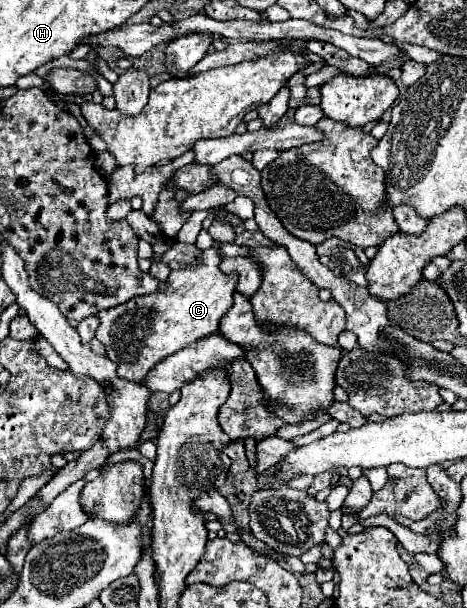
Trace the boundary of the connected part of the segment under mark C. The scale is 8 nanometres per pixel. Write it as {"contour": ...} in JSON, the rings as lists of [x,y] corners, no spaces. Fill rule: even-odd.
{"contour":[[[214,241],[210,249],[206,249],[196,263],[190,263],[184,269],[170,271],[168,279],[160,285],[160,289],[152,295],[140,295],[132,297],[124,305],[116,305],[112,309],[100,311],[96,317],[100,319],[100,329],[96,333],[96,339],[106,345],[108,359],[112,359],[118,365],[118,377],[142,383],[148,369],[152,369],[160,359],[174,355],[180,349],[186,349],[194,341],[208,337],[212,333],[218,333],[218,323],[222,315],[232,307],[234,291],[236,291],[236,275],[222,273],[220,263],[224,261],[224,255],[220,253],[220,241]]]}

